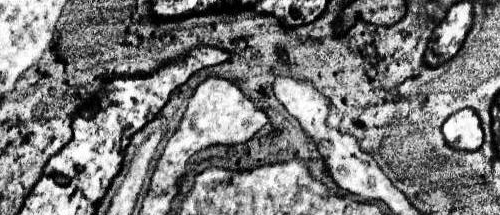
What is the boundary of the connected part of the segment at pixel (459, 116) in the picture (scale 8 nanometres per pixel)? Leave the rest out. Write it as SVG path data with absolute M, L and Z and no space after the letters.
M461 109L453 113L441 127L441 133L451 149L477 151L483 143L483 129L473 109Z

